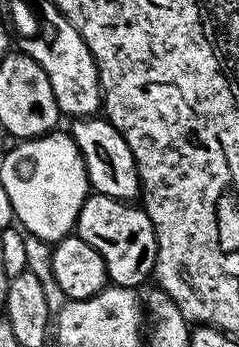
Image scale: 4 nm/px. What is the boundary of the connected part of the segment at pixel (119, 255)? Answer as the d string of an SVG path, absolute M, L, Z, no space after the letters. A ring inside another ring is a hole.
M89 193L80 209L75 233L102 256L111 285L140 288L147 278L149 281L153 277L156 269L156 233L148 213L139 205L132 205L136 204L105 194Z

